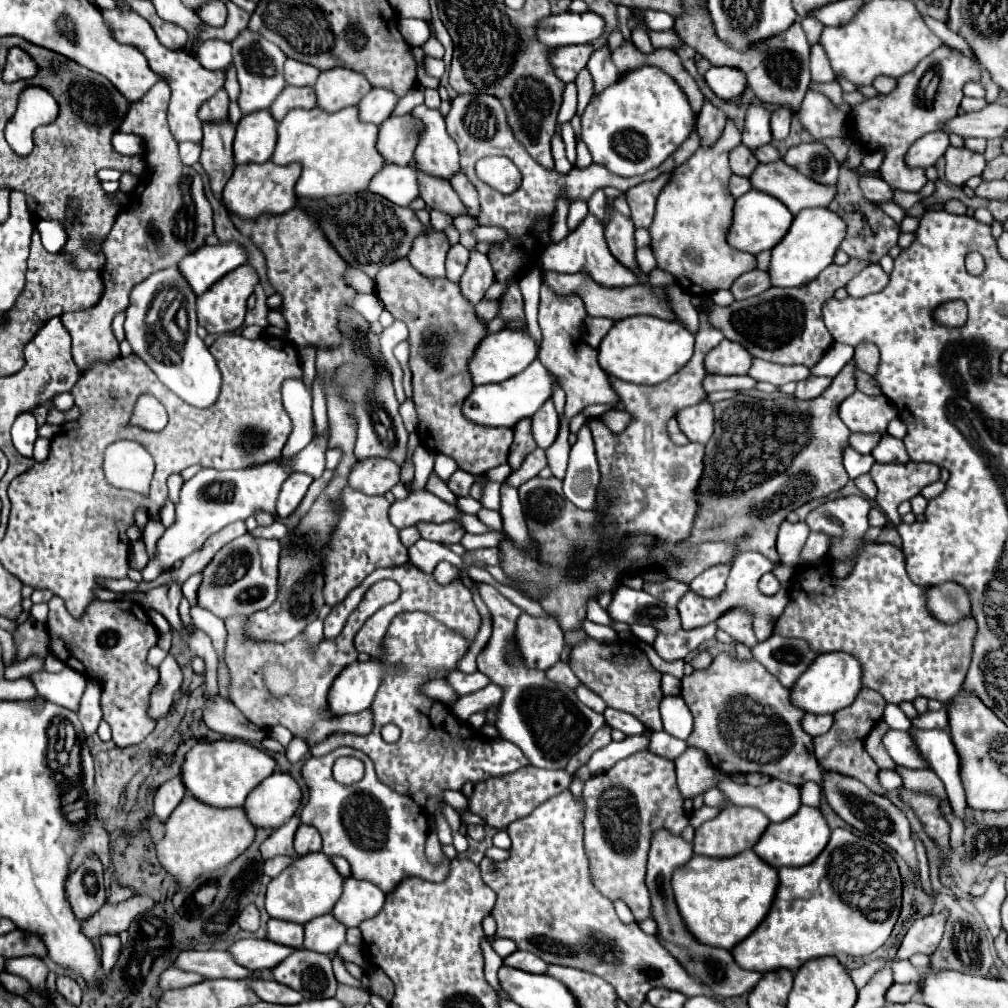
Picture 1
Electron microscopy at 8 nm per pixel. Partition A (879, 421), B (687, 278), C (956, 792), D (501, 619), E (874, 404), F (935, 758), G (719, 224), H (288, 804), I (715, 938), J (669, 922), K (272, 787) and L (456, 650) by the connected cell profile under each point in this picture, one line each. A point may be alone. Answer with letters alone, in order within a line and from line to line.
A E
B G
C F
D
H K
I
J
L

